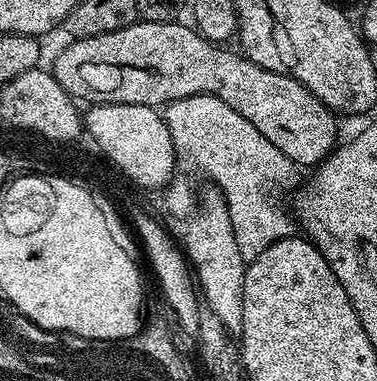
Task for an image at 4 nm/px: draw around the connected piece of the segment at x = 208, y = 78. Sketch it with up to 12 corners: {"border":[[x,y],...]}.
{"border":[[182,21],[76,39],[83,104],[215,95],[299,168],[339,142],[303,83]]}

